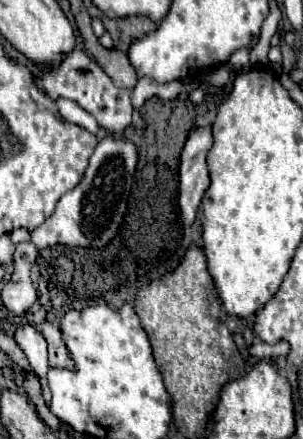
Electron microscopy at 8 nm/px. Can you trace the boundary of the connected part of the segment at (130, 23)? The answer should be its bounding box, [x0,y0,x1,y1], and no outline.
[103,16,157,52]

